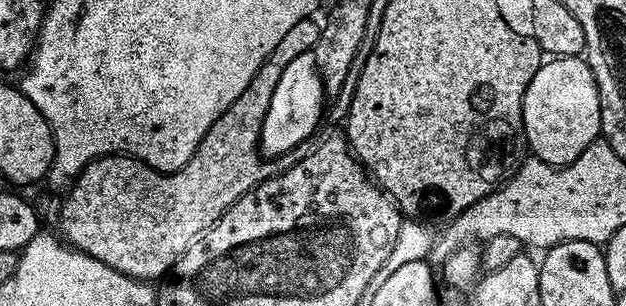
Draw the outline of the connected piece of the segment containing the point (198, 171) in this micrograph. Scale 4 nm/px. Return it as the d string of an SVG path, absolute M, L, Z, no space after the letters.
M312 19L299 21L294 23L294 27L290 27L290 31L286 31L286 36L278 42L278 47L274 47L274 51L270 51L270 55L264 60L262 67L246 87L246 91L242 91L242 95L238 95L238 99L234 99L234 103L230 103L230 107L222 111L222 115L218 115L210 131L206 131L202 143L198 143L192 158L181 169L176 169L172 173L159 173L145 161L127 155L109 155L90 161L63 194L64 202L60 205L60 233L72 244L69 246L106 263L106 267L114 267L114 271L122 271L122 275L127 277L136 277L140 281L148 281L153 279L152 277L163 278L175 265L176 260L233 203L242 199L242 195L250 192L260 181L276 177L316 151L321 138L313 135L275 159L265 159L258 152L263 117L266 115L267 107L270 106L274 87L277 86L282 71L298 55L314 49L321 28L314 22Z

